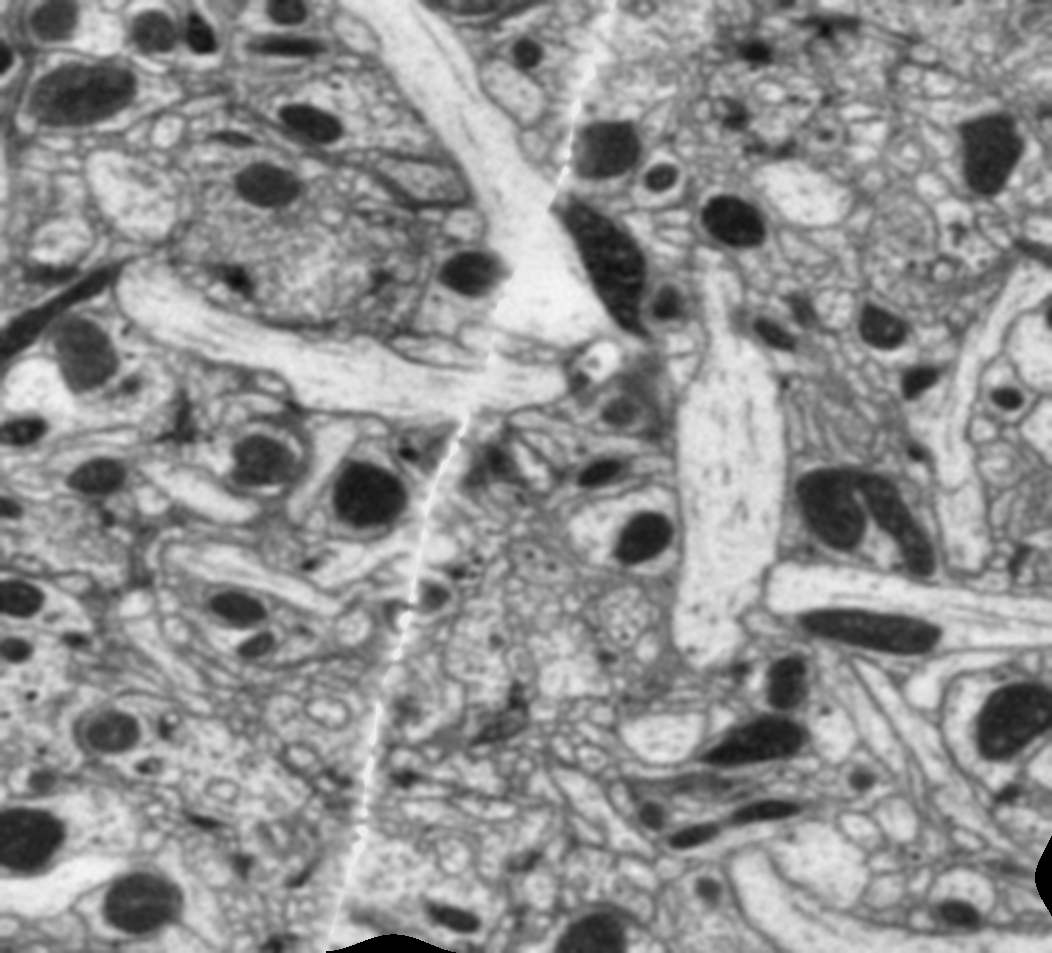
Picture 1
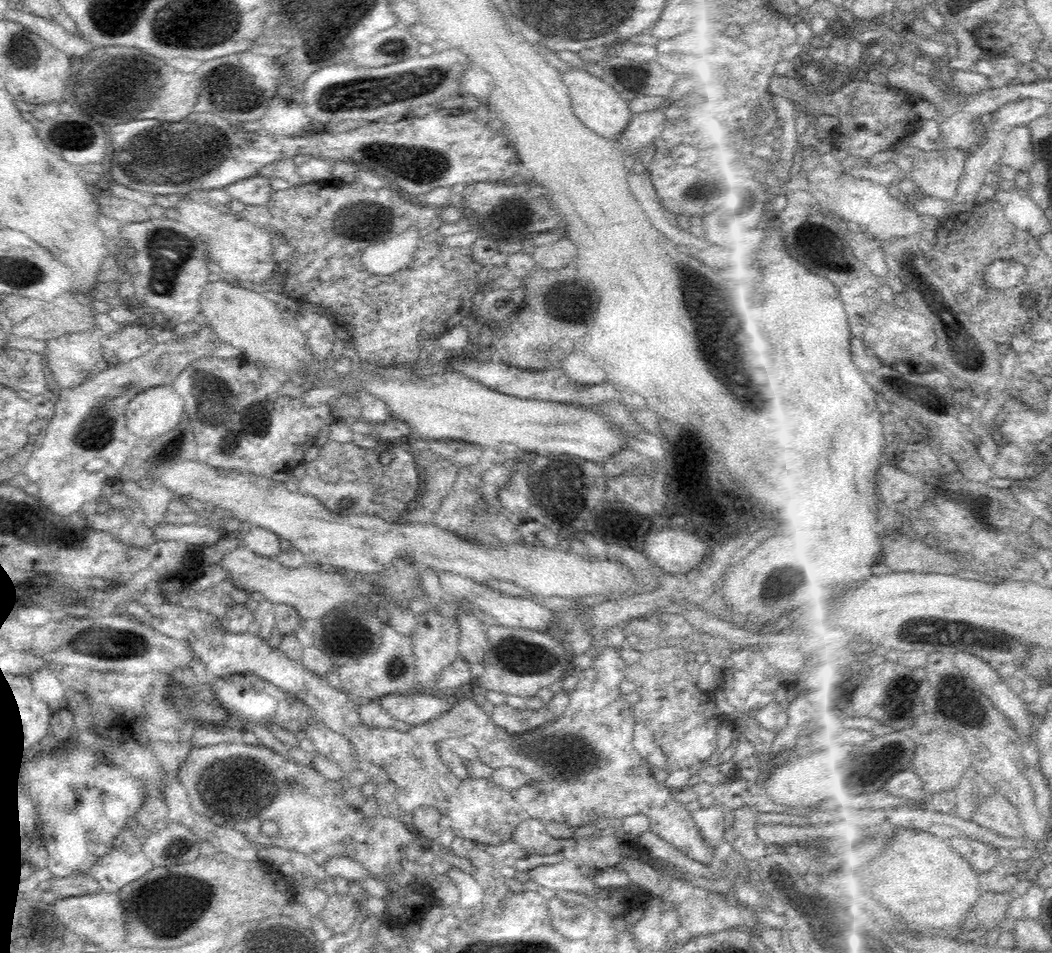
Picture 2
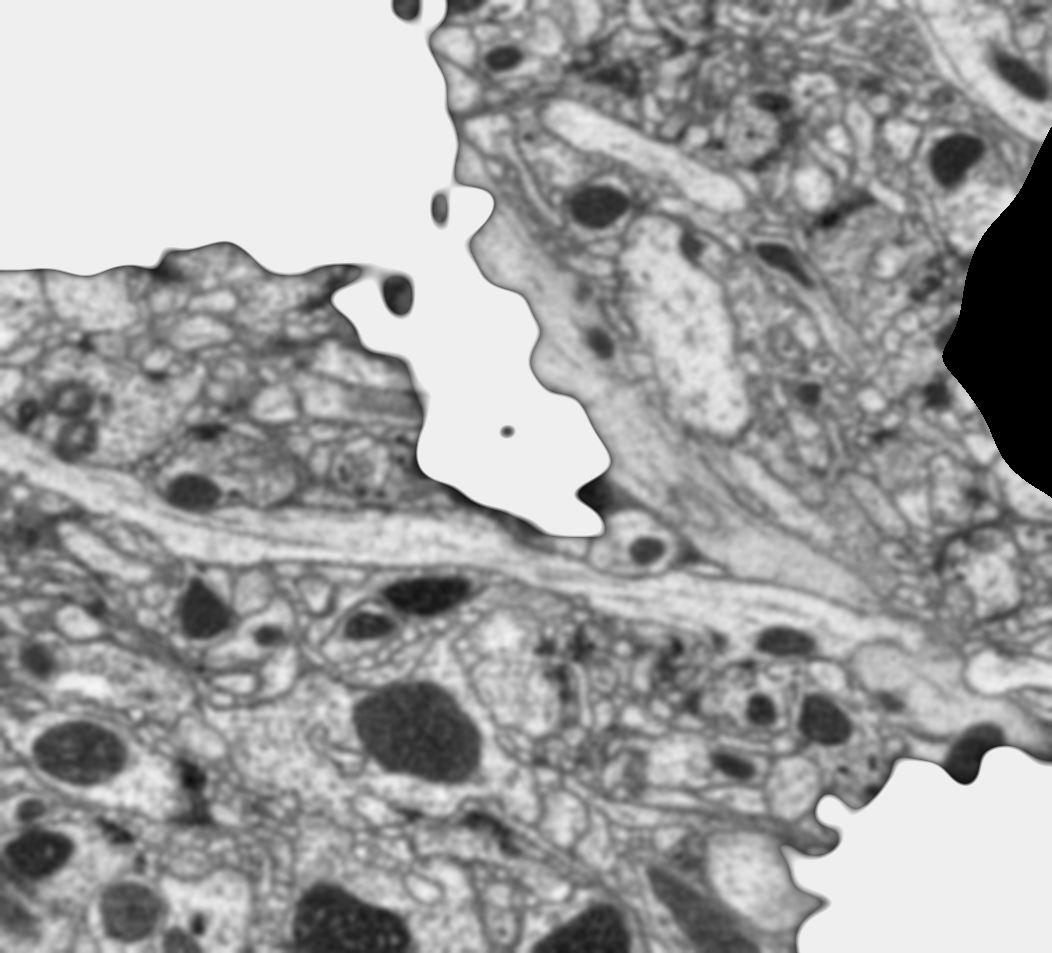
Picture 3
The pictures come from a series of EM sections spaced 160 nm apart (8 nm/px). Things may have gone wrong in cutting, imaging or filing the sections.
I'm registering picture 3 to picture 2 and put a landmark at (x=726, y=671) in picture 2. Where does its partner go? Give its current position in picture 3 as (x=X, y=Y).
(x=579, y=638)

